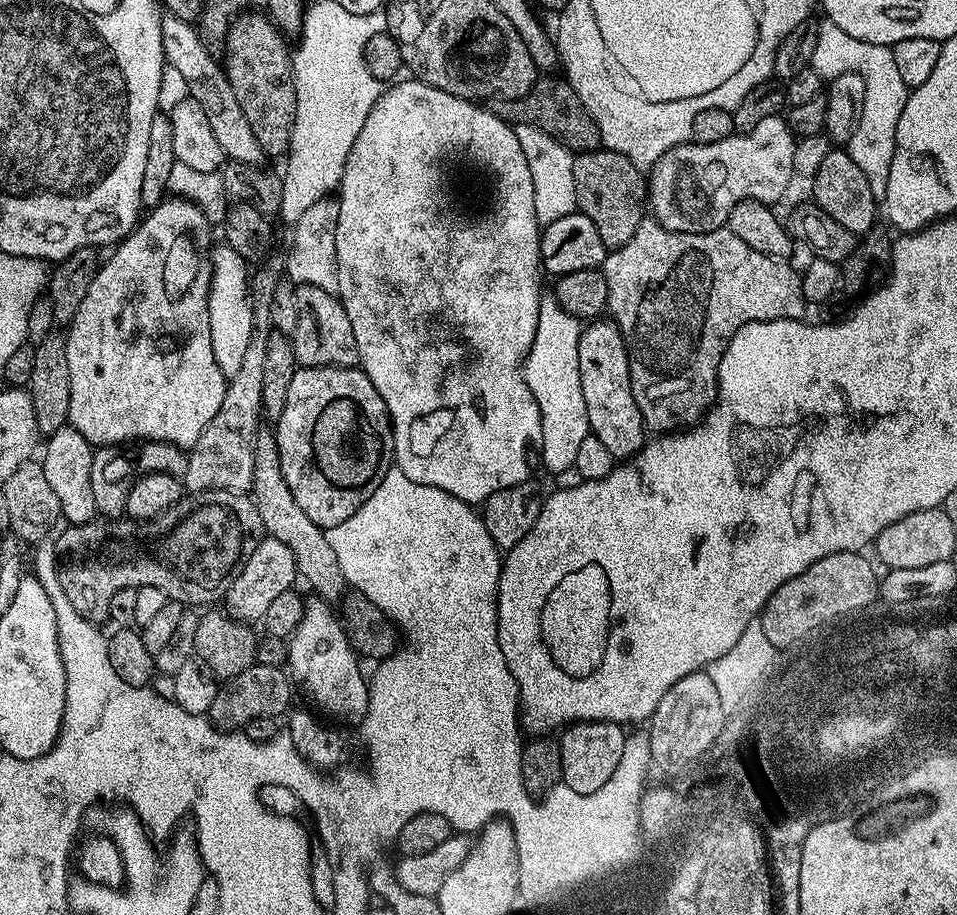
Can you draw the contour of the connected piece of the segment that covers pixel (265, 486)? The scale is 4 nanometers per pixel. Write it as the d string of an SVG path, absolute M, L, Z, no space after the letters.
M266 428L261 429L255 438L253 454L254 472L250 492L265 533L291 550L295 556L297 573L314 588L313 593L319 599L331 604L339 603L348 590L345 575L342 574L338 558L330 547L327 533L303 513L282 477L275 433L269 429L266 431Z

